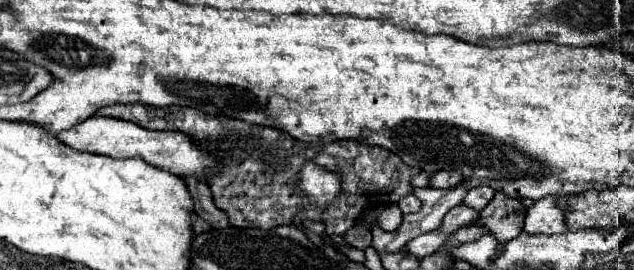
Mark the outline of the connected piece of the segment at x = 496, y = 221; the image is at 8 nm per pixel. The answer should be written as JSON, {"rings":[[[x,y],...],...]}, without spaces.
{"rings":[[[495,192],[493,200],[481,210],[483,226],[497,236],[499,242],[515,238],[523,230],[525,206],[519,198],[507,196],[505,192]]]}

